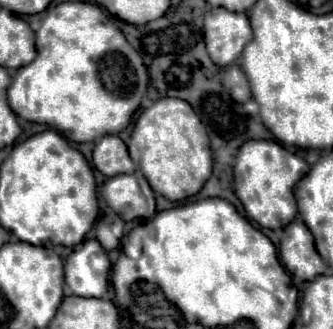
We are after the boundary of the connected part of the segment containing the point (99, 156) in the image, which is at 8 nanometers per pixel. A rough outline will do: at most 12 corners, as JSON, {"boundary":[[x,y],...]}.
{"boundary":[[104,135],[94,165],[106,177],[134,173],[124,141]]}

